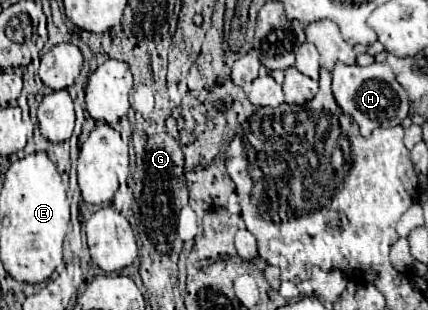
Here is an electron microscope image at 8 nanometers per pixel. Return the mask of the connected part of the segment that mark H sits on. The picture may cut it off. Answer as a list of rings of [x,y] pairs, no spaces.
[[[336,63],[332,69],[332,93],[342,111],[358,123],[364,137],[368,137],[376,127],[394,127],[408,117],[408,93],[384,63],[372,63],[368,67]]]

